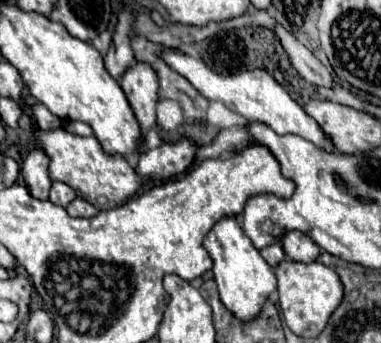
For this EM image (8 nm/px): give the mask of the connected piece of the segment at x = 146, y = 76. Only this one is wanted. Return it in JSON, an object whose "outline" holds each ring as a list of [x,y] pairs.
{"outline":[[[136,62],[120,78],[120,86],[140,122],[142,134],[156,124],[156,102],[158,102],[158,80],[150,64]]]}

